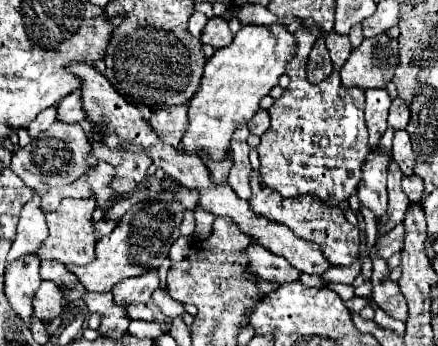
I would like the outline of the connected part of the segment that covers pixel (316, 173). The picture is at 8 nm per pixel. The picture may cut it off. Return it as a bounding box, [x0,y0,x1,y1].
[257,28,371,206]

